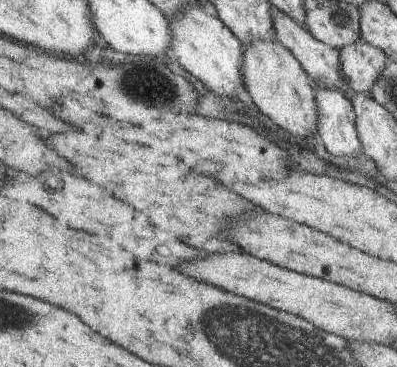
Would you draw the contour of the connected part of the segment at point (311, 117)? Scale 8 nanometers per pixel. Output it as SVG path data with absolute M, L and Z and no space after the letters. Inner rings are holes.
M257 37L243 44L243 49L243 79L258 109L287 133L317 145L317 92L299 59L279 39L265 41Z

